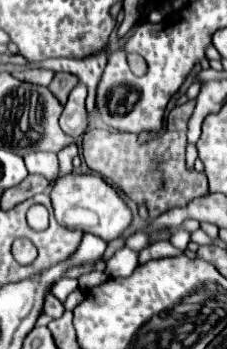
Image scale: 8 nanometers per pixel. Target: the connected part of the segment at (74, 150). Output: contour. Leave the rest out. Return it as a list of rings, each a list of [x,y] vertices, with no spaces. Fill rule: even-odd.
[[[68,145],[66,149],[62,149],[58,153],[58,159],[60,159],[60,173],[58,175],[64,175],[64,173],[72,173],[72,159],[78,155],[78,147],[76,145]]]

